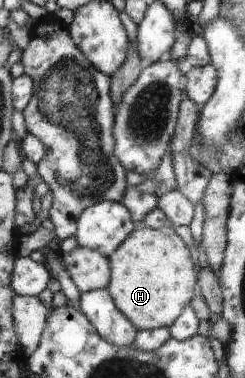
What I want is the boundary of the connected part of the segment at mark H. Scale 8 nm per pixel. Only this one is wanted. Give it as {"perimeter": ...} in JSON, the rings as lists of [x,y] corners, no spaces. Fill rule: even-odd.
{"perimeter":[[[137,227],[108,261],[112,269],[109,293],[117,309],[137,329],[170,328],[196,293],[197,279],[189,251],[174,229]]]}

